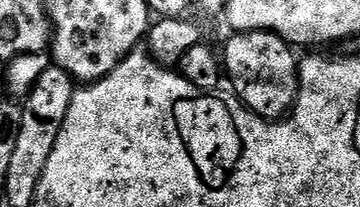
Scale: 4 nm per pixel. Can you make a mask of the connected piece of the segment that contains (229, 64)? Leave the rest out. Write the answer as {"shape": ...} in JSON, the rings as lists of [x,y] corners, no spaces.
{"shape":[[[250,31],[249,33],[233,32],[232,38],[222,48],[224,68],[227,80],[232,81],[231,92],[239,97],[240,101],[252,113],[269,119],[280,119],[291,110],[300,94],[300,67],[297,50],[289,42],[283,41],[276,33],[266,31]]]}

